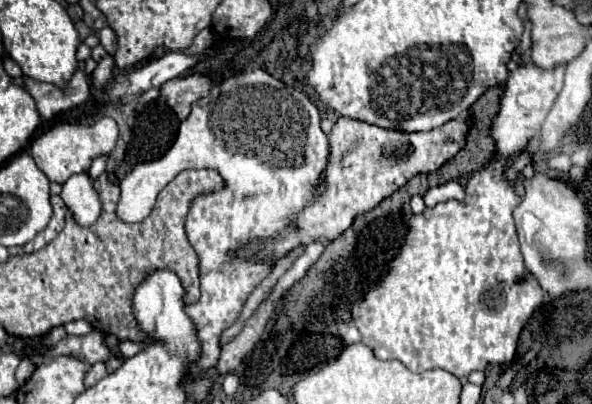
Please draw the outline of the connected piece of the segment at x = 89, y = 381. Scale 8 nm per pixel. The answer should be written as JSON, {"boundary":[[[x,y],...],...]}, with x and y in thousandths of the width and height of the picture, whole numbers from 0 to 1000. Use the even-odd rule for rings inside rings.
{"boundary":[[[162,896],[162,901],[155,901],[155,906],[152,906],[152,916],[145,921],[145,936],[142,936],[142,950],[145,950],[145,960],[159,955],[159,946],[172,941],[179,926],[182,926],[182,921],[179,921],[179,911],[176,911],[176,901],[172,901],[172,896]]]}

